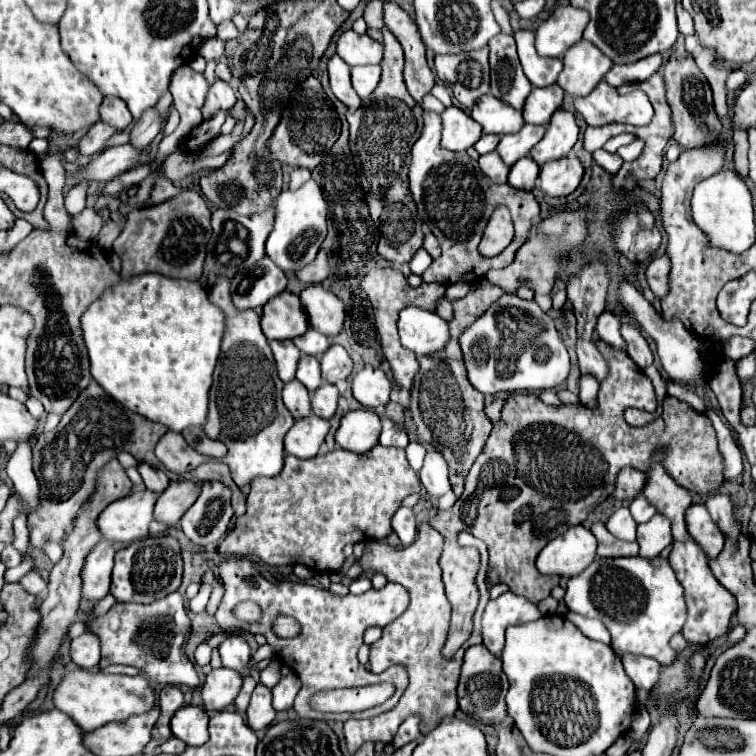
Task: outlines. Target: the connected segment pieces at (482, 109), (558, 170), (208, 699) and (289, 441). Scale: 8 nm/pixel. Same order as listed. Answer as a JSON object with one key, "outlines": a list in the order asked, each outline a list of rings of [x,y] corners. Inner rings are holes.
{"outlines":[[[[491,93],[477,99],[477,103],[471,109],[471,117],[483,127],[483,133],[515,133],[523,127],[521,111],[501,103]]],[[[563,157],[557,161],[549,161],[541,167],[539,189],[551,197],[563,197],[573,193],[583,179],[583,163],[577,157]]],[[[213,669],[203,687],[201,687],[201,697],[203,705],[207,711],[225,711],[229,705],[233,705],[239,689],[241,689],[241,675],[233,669]]],[[[315,415],[297,419],[285,435],[285,451],[299,459],[311,459],[317,455],[321,443],[325,441],[327,431],[329,431],[327,419]]]]}

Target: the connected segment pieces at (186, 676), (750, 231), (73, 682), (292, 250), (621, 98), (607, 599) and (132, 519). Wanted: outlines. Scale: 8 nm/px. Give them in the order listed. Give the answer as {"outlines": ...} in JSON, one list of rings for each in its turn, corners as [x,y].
{"outlines":[[[[179,591],[149,605],[115,603],[107,615],[91,619],[87,627],[101,639],[99,667],[107,667],[111,663],[133,665],[149,681],[157,681],[163,685],[189,685],[191,689],[199,685],[195,667],[185,655],[185,639],[189,637],[191,623]]],[[[721,171],[701,181],[693,191],[691,207],[693,207],[693,221],[705,233],[709,247],[741,253],[755,243],[755,213],[751,193],[735,171]]],[[[75,669],[63,675],[53,691],[53,703],[59,711],[69,715],[83,731],[95,731],[111,721],[123,721],[129,715],[145,713],[155,705],[155,693],[143,675],[105,675],[101,671]]],[[[309,179],[297,191],[281,191],[275,201],[275,227],[267,239],[267,255],[283,271],[299,271],[309,265],[327,235],[327,201],[321,187]]],[[[601,81],[587,97],[575,99],[575,109],[589,127],[607,123],[645,125],[653,117],[653,107],[643,91],[619,95],[607,81]]],[[[597,557],[583,573],[569,579],[565,603],[569,611],[601,619],[613,637],[611,647],[617,655],[645,655],[659,663],[671,663],[677,655],[669,647],[669,639],[683,629],[687,605],[683,587],[665,557]]],[[[137,491],[117,499],[113,505],[107,505],[97,517],[101,537],[111,543],[133,543],[147,537],[155,501],[157,493]]]]}

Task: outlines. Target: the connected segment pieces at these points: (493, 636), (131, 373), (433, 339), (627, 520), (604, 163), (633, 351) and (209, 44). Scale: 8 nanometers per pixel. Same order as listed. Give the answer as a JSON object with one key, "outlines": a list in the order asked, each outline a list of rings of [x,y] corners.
{"outlines":[[[[507,591],[497,599],[489,599],[483,613],[483,645],[493,653],[501,655],[505,645],[505,629],[509,625],[521,625],[537,621],[541,617],[537,605]]],[[[141,273],[105,289],[81,317],[81,333],[89,351],[91,375],[113,399],[127,409],[163,423],[169,431],[203,425],[207,419],[209,387],[217,365],[221,337],[225,331],[223,313],[207,299],[197,281],[169,279],[161,273]]],[[[405,307],[399,313],[401,345],[417,357],[443,351],[449,341],[449,325],[439,315],[421,307]]],[[[627,507],[617,509],[605,523],[605,527],[609,529],[611,535],[615,535],[621,541],[635,541],[635,527],[637,523],[633,521],[631,513]]],[[[597,149],[597,151],[593,153],[593,159],[595,159],[603,169],[607,169],[609,173],[617,173],[619,167],[623,165],[623,159],[621,159],[617,153],[607,153],[605,149]]],[[[623,325],[621,327],[621,335],[625,339],[625,345],[627,345],[627,353],[629,357],[641,367],[649,367],[653,363],[653,353],[645,341],[645,337],[641,335],[641,331],[633,325]]],[[[213,37],[213,39],[207,39],[205,43],[201,43],[199,47],[199,53],[209,61],[209,59],[219,59],[223,57],[223,51],[225,51],[225,41]]]]}

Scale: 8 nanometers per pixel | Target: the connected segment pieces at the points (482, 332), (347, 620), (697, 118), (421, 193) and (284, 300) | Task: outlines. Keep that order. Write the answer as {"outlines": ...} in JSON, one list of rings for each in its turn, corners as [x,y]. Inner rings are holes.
{"outlines":[[[[501,295],[501,299],[497,299],[481,319],[465,329],[461,335],[461,349],[469,381],[483,395],[557,389],[569,375],[569,353],[553,319],[535,301],[525,301],[517,295]]],[[[223,557],[221,559],[221,581],[225,587],[225,595],[221,599],[221,607],[217,609],[217,621],[219,625],[229,631],[229,629],[239,629],[247,633],[263,633],[267,637],[267,643],[275,647],[277,659],[293,669],[301,679],[301,691],[295,699],[295,711],[301,717],[309,719],[339,719],[347,721],[353,717],[353,713],[319,713],[309,707],[309,699],[315,691],[323,689],[339,689],[339,687],[363,687],[363,685],[373,685],[379,683],[381,677],[367,671],[359,659],[357,651],[363,645],[363,629],[379,625],[385,627],[393,619],[397,619],[405,607],[409,605],[409,595],[405,587],[397,583],[387,583],[381,591],[369,589],[363,595],[335,595],[329,589],[321,589],[315,585],[307,583],[295,583],[287,579],[275,579],[271,573],[261,573],[261,565],[245,559],[245,557]],[[239,601],[253,601],[263,609],[263,619],[261,623],[243,623],[233,617],[233,607]],[[279,615],[295,617],[297,623],[301,625],[301,633],[295,639],[283,639],[273,633],[273,619]]],[[[673,51],[669,61],[663,65],[663,79],[665,79],[665,91],[667,91],[667,101],[673,111],[671,121],[673,121],[673,139],[679,143],[681,149],[689,147],[699,147],[705,143],[713,143],[721,135],[721,123],[719,117],[713,109],[713,97],[711,97],[711,87],[701,69],[697,67],[693,55],[689,53],[679,53]]],[[[425,111],[423,113],[423,131],[421,137],[415,141],[411,149],[411,167],[409,167],[409,179],[411,179],[411,193],[415,195],[419,217],[431,227],[433,235],[441,243],[441,257],[437,257],[429,269],[423,273],[425,283],[459,283],[459,281],[479,281],[485,277],[489,269],[503,269],[513,263],[515,251],[527,241],[529,231],[535,225],[535,219],[539,219],[539,203],[531,191],[521,191],[515,187],[489,183],[485,175],[481,173],[477,161],[473,161],[467,153],[453,153],[439,147],[441,139],[441,117],[437,113]],[[505,203],[511,211],[513,225],[515,225],[515,237],[507,245],[503,253],[497,257],[483,257],[477,247],[483,235],[483,229],[495,209],[495,205]]],[[[283,291],[277,299],[271,299],[263,307],[261,329],[267,339],[295,339],[309,329],[307,315],[301,307],[301,299],[289,291]]]]}

